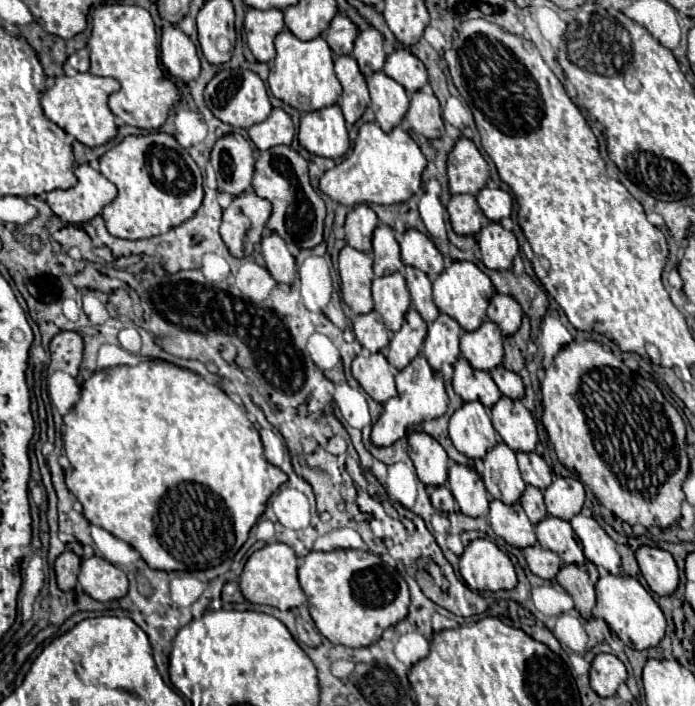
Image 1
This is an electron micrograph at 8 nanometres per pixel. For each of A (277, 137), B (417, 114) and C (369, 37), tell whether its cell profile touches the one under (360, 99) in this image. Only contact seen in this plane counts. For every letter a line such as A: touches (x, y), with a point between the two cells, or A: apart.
A: apart
B: apart
C: touches (357, 66)

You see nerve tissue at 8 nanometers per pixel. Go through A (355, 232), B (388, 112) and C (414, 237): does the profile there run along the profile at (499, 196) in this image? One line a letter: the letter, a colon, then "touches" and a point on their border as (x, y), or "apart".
A: apart
B: apart
C: apart

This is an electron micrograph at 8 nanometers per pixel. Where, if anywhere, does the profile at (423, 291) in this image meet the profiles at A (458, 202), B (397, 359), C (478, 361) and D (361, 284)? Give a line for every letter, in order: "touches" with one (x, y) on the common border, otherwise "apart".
A: apart
B: touches (420, 315)
C: apart
D: apart

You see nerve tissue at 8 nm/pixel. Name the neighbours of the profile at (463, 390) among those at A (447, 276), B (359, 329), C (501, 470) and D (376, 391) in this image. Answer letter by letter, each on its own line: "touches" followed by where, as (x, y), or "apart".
A: apart
B: apart
C: apart
D: apart

